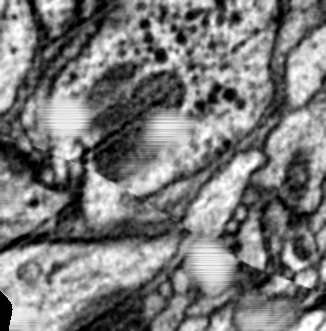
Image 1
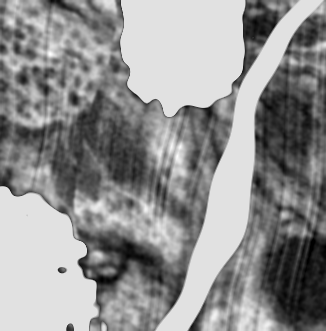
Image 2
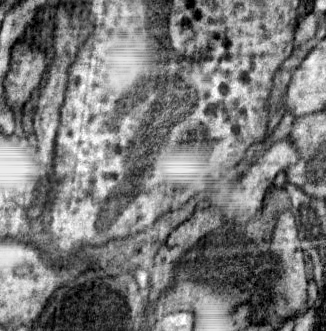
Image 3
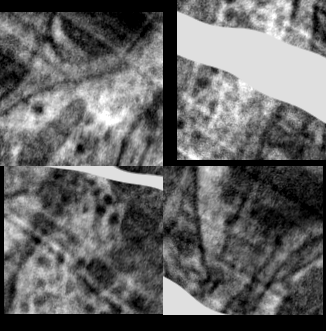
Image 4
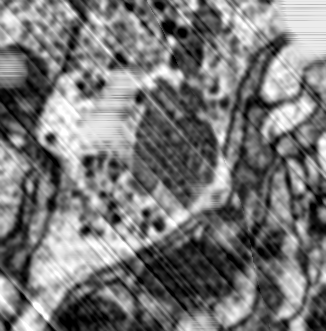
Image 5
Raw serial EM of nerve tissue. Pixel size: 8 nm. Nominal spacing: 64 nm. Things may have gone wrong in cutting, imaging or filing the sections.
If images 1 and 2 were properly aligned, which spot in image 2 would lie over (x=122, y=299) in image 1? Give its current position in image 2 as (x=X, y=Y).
(x=280, y=255)

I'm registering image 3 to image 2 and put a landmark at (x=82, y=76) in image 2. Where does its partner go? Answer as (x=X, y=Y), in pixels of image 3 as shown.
(x=233, y=76)

